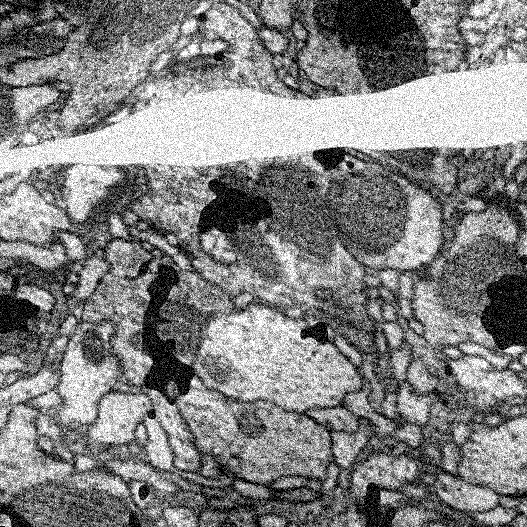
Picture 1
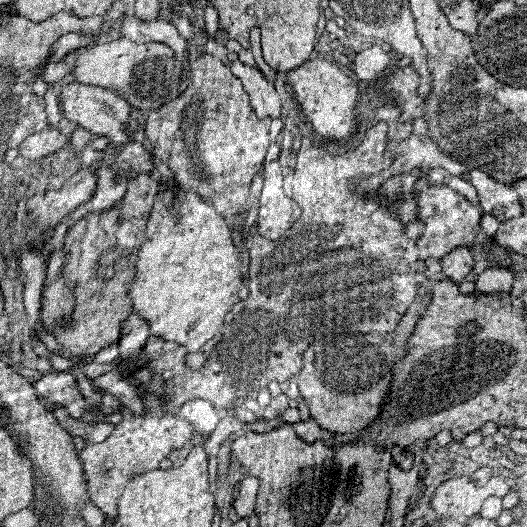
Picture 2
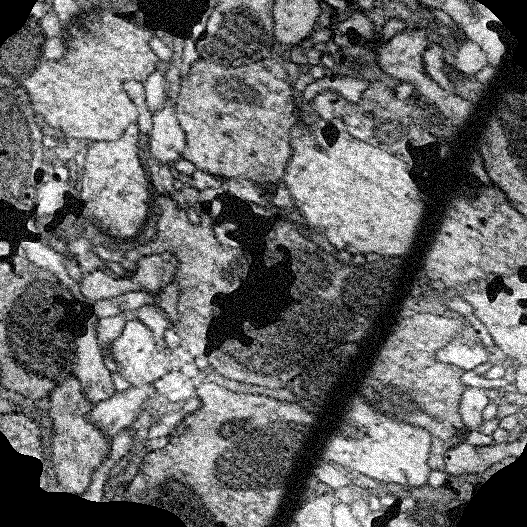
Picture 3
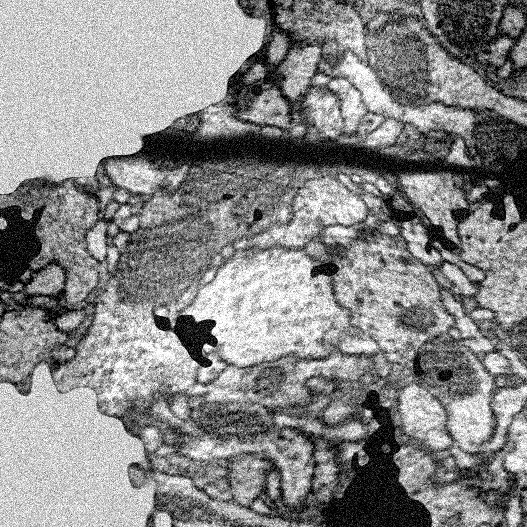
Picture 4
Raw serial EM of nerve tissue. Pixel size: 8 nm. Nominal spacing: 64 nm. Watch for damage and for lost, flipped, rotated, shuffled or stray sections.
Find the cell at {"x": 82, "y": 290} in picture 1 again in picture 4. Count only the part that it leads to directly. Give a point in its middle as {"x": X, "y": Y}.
{"x": 413, "y": 232}

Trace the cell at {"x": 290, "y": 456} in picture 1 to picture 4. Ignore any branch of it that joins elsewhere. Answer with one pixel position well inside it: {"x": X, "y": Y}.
{"x": 280, "y": 383}

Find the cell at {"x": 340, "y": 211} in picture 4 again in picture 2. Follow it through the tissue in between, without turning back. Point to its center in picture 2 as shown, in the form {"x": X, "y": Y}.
{"x": 276, "y": 213}

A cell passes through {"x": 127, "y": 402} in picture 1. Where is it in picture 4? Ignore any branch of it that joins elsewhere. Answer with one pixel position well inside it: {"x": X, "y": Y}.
{"x": 421, "y": 416}

